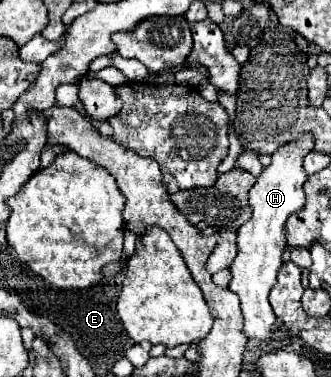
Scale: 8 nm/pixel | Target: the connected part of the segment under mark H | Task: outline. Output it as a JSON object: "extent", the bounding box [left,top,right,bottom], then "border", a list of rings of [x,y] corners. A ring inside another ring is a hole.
{"extent":[228,134,314,342],"border":[[[304,134],[290,144],[280,146],[272,154],[272,164],[262,170],[256,178],[256,184],[250,190],[250,206],[252,218],[238,228],[238,254],[230,266],[232,280],[228,288],[238,294],[242,314],[244,314],[244,334],[250,340],[268,342],[276,330],[276,314],[268,302],[268,294],[272,286],[278,282],[278,270],[282,266],[282,252],[286,246],[284,238],[284,222],[290,214],[304,206],[304,190],[302,184],[306,180],[306,172],[302,168],[304,156],[312,150],[314,140]]]}

